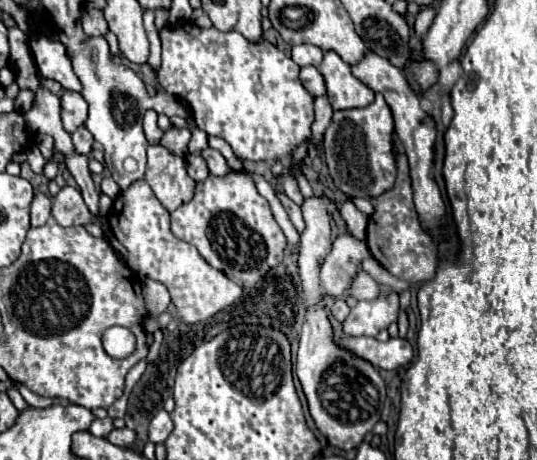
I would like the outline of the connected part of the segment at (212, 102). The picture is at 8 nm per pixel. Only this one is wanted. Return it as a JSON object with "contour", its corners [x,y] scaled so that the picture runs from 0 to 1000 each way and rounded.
{"contour":[[[359,50],[307,59],[296,67],[304,93],[304,133],[292,159],[300,189],[311,202],[337,207],[359,246],[367,276],[385,293],[415,298],[434,333],[453,350],[520,350],[538,341],[553,315],[579,293],[583,211],[557,176],[557,141],[523,115],[501,89],[467,93],[441,67],[408,67],[400,59],[374,63]]]}

